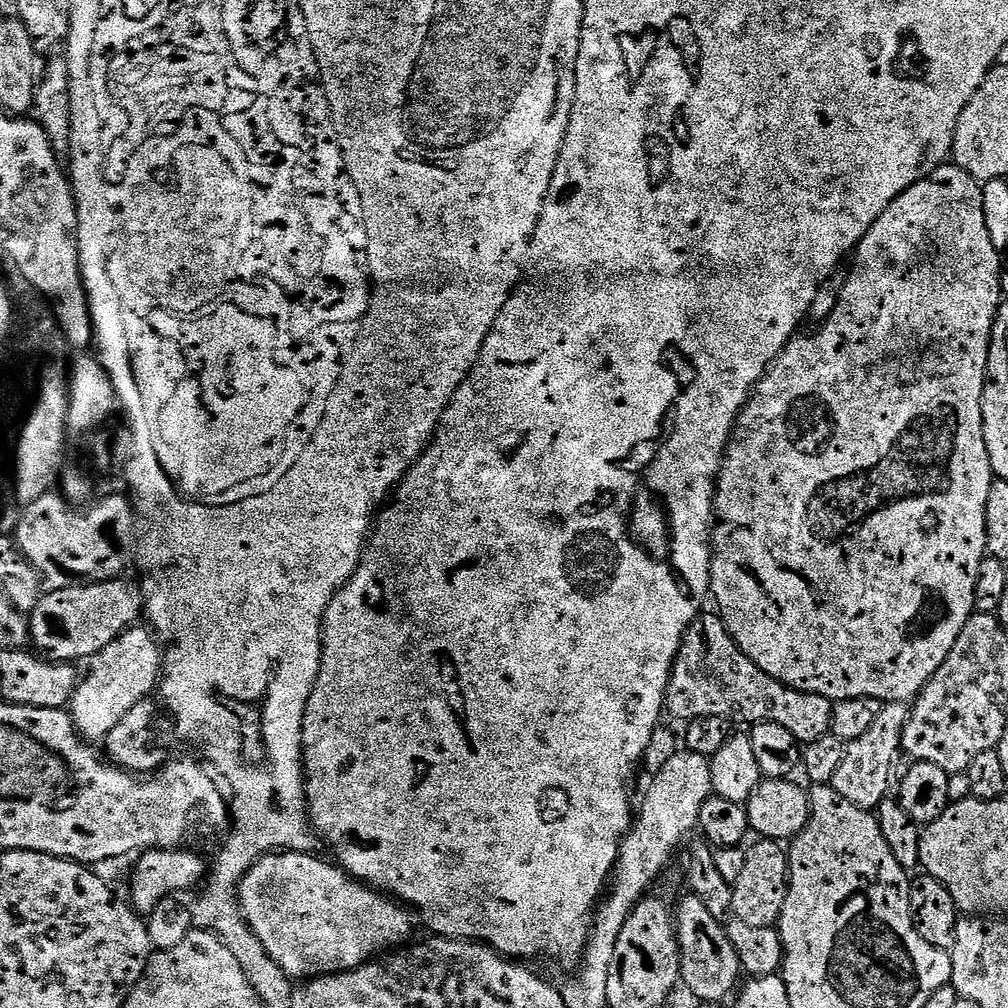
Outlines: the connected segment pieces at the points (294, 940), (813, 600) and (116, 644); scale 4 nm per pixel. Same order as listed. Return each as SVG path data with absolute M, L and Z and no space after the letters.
M295 850L263 856L244 876L238 893L246 922L266 946L266 954L296 982L353 972L377 953L407 945L412 920L414 924L413 913L403 903L318 857Z
M945 162L936 168L924 179L910 186L885 210L870 226L870 230L860 239L859 248L855 249L856 265L828 316L828 321L820 328L817 336L797 335L784 347L784 351L777 356L771 368L764 373L760 383L749 395L743 412L736 417L736 426L731 440L728 441L728 451L724 454L724 462L720 465L720 475L716 481L714 497L714 527L712 529L712 582L710 596L720 609L719 617L724 621L725 628L734 638L736 645L750 657L754 666L758 666L770 678L782 682L788 688L799 692L818 694L830 701L849 700L850 698L874 698L885 702L912 702L920 695L932 675L946 662L950 650L954 650L954 642L962 634L966 622L976 612L976 583L982 562L988 550L988 531L986 530L986 498L990 498L992 489L992 467L984 441L984 419L982 406L986 395L986 381L988 379L988 350L992 346L992 327L996 325L996 314L1000 311L1002 293L1000 290L1001 249L994 246L990 240L990 230L986 228L986 214L982 210L982 194L984 189L981 181L974 179L966 170L962 170L954 162Z
M129 627L114 637L96 656L91 657L92 669L88 677L81 679L72 695L70 713L80 735L89 742L103 741L138 706L142 699L151 697L157 691L162 679L164 652L161 641L151 627Z

